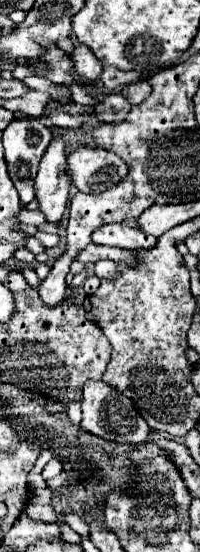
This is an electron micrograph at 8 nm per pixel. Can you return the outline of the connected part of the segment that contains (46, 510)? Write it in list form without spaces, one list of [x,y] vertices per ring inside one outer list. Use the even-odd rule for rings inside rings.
[[[29,504],[25,512],[29,518],[38,522],[58,522],[58,514],[51,505]]]

